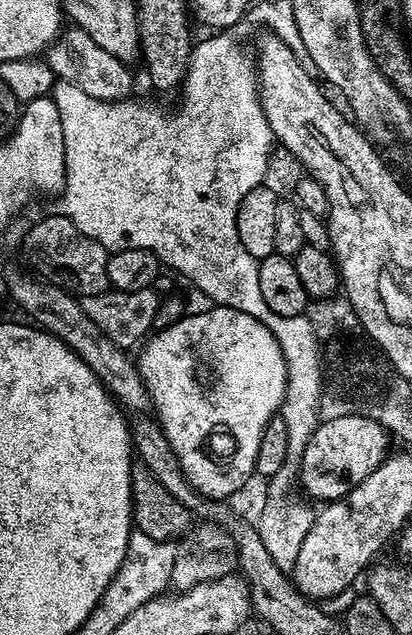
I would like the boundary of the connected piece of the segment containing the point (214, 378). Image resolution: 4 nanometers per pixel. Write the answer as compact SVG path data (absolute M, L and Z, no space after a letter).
M209 306L206 312L197 312L194 316L185 314L173 326L169 326L161 331L154 331L144 341L140 352L141 358L139 357L136 361L136 365L141 372L146 389L149 391L152 409L155 411L155 418L161 425L161 430L166 436L167 442L171 444L171 448L178 456L179 464L182 467L187 482L190 483L195 491L211 499L224 501L226 498L231 498L229 496L235 495L248 482L249 475L251 477L254 475L255 454L259 454L259 438L263 438L263 430L267 426L267 422L271 417L280 413L281 403L285 400L287 366L283 358L283 350L279 350L279 342L275 342L271 330L267 330L267 326L263 326L263 322L251 318L251 314L243 314L234 308Z

